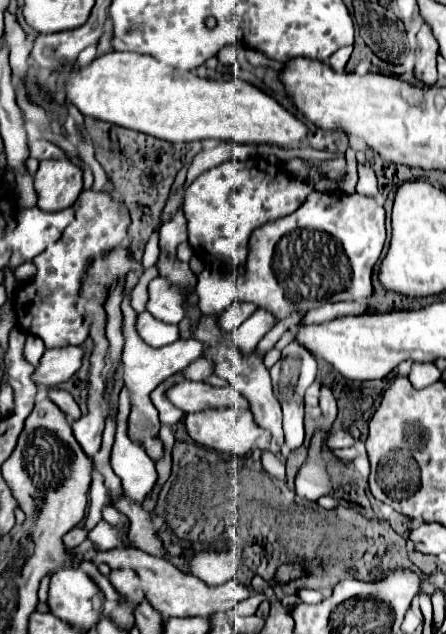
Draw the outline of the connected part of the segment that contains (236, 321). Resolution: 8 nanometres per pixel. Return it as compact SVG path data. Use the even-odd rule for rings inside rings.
M233 302L233 304L219 316L219 326L221 326L225 332L235 332L235 330L245 322L245 318L249 316L247 312L243 312L243 310L239 308L239 304L241 304L241 302Z

